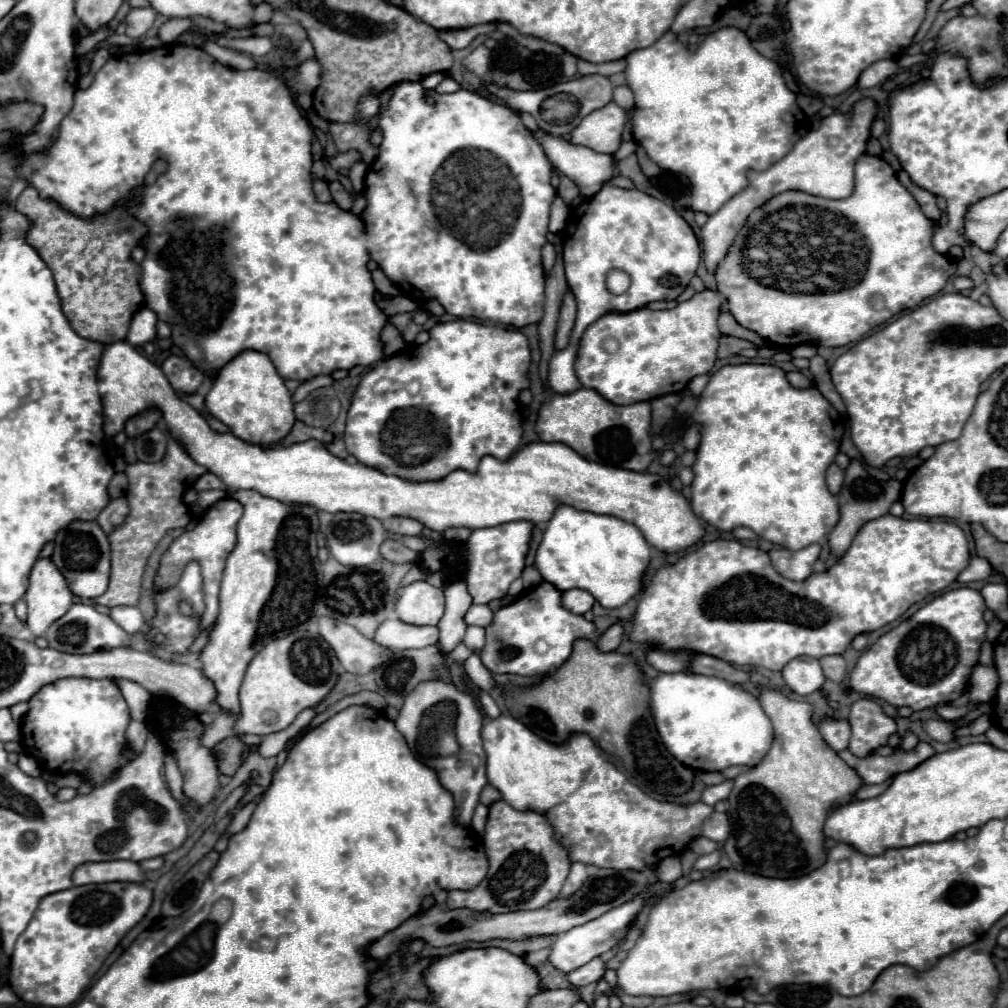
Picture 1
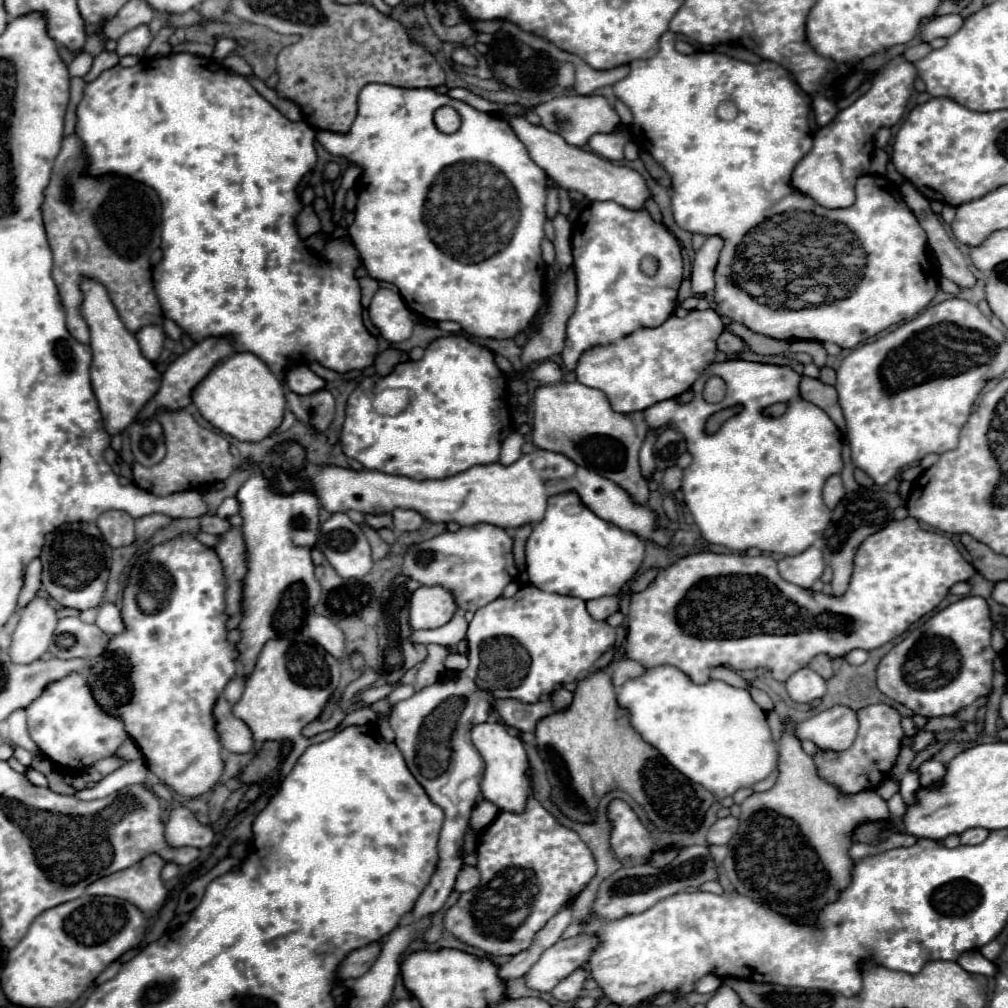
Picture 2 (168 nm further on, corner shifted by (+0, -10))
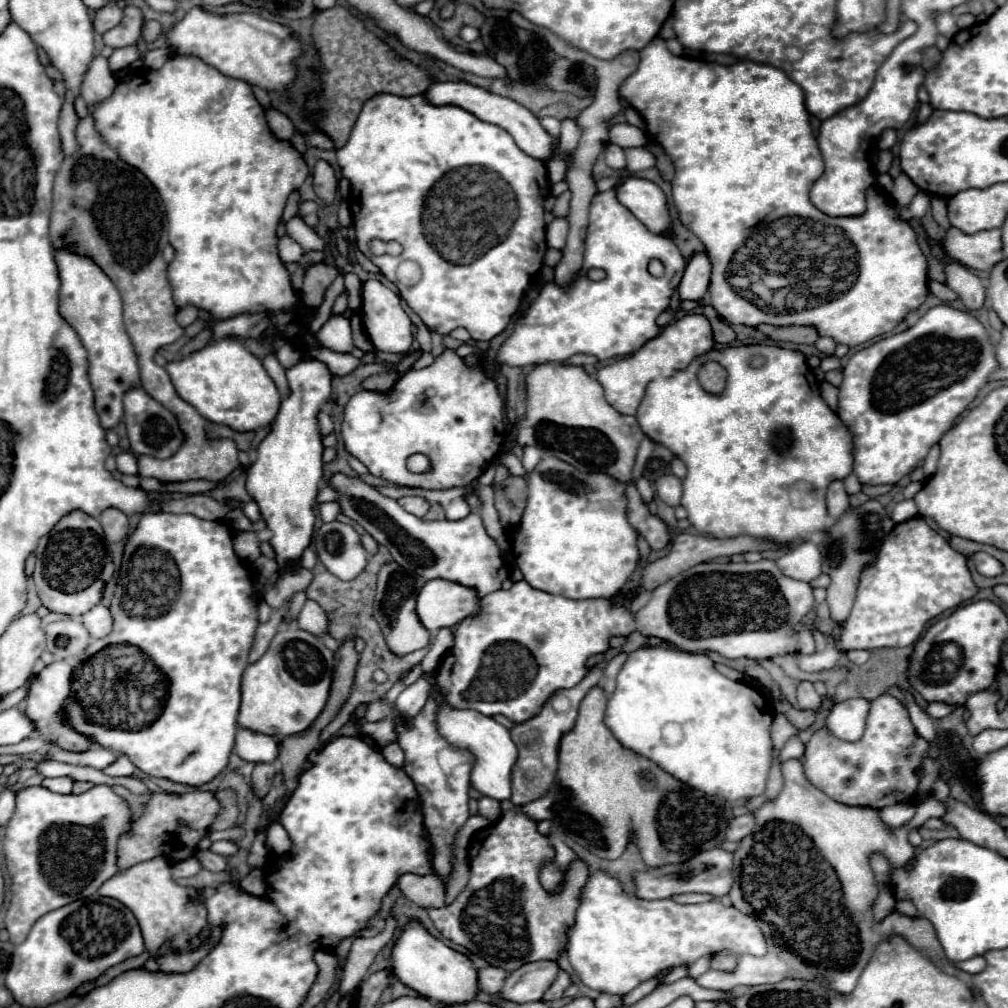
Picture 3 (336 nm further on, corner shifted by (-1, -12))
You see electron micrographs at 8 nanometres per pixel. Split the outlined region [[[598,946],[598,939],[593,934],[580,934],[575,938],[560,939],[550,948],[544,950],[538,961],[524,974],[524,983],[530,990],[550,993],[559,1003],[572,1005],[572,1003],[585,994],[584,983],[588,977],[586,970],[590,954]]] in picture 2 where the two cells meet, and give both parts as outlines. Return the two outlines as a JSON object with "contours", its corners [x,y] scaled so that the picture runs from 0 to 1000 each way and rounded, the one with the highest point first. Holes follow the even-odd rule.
{"contours":[[[[588,927],[556,932],[540,942],[534,953],[520,966],[520,975],[526,982],[546,985],[552,976],[569,962],[581,960],[583,949],[593,938]]],[[[581,960],[569,962],[567,966],[559,970],[556,975],[550,978],[546,984],[555,995],[567,997],[567,995],[580,986],[579,975],[583,969]]]]}

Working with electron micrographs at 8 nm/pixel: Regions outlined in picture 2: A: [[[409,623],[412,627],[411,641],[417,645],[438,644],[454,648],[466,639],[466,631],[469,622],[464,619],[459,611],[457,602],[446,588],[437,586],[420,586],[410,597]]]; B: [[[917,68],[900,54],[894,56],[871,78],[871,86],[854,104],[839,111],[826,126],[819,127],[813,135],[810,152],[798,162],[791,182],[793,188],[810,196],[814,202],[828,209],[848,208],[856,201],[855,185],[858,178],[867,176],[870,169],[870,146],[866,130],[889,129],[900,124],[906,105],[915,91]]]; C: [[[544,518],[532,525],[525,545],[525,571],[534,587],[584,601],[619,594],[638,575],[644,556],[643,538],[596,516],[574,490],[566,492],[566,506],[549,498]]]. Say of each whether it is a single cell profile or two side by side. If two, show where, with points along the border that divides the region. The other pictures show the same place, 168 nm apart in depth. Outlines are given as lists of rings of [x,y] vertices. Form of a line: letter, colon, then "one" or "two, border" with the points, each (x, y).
A: two, border (458, 611), (443, 625), (412, 631)
B: one
C: one

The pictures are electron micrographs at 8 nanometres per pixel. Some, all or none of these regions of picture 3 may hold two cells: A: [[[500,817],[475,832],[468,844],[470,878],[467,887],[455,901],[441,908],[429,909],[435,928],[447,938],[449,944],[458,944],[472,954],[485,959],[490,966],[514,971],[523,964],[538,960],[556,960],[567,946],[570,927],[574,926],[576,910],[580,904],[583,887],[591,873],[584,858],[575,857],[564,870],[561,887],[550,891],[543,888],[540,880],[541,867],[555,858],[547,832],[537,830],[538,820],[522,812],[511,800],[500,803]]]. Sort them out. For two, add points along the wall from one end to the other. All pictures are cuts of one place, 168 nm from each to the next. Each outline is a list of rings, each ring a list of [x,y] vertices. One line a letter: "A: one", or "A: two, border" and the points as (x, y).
A: one

